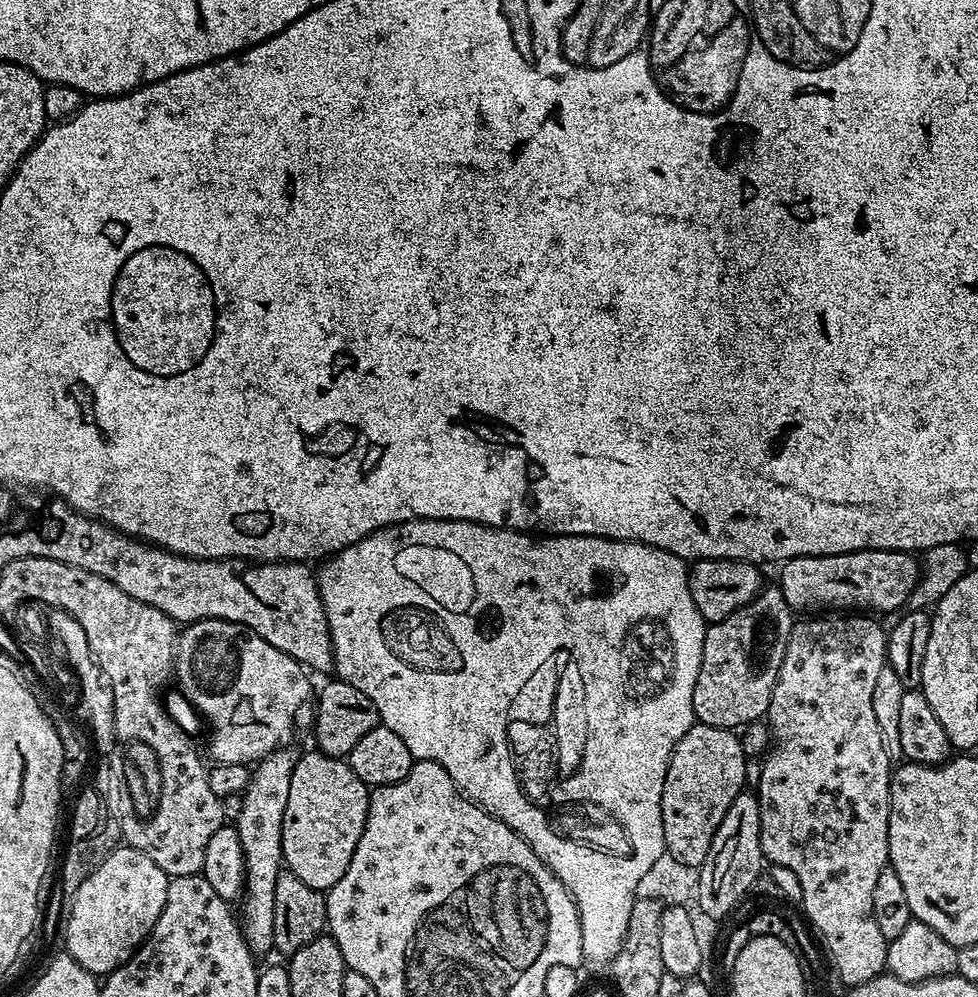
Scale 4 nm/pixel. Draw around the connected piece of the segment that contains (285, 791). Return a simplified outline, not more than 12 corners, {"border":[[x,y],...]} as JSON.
{"border":[[297,753],[251,769],[234,821],[244,855],[242,933],[253,953],[274,938],[282,818]]}

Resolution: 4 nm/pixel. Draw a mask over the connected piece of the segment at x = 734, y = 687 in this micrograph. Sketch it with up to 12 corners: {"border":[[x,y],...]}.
{"border":[[776,586],[704,633],[693,717],[770,706],[794,613]]}

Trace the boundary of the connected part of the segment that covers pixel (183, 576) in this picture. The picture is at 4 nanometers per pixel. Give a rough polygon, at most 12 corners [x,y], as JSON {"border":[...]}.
{"border":[[65,511],[47,558],[331,673],[304,562],[193,560]]}

